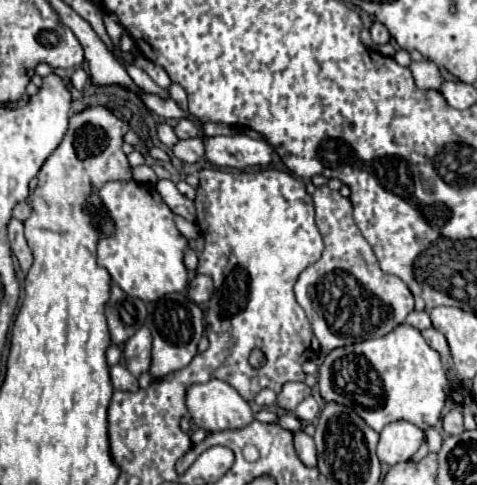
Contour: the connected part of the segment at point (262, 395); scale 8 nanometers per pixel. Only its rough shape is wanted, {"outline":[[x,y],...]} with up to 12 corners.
{"outline":[[262,389],[256,395],[258,407],[270,407],[276,403],[276,393]]}

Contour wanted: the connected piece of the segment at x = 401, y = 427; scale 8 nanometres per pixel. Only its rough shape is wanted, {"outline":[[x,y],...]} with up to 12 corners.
{"outline":[[396,421],[384,427],[378,459],[386,465],[408,461],[424,433]]}

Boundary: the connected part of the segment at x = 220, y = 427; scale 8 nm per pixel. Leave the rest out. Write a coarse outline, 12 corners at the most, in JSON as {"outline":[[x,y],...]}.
{"outline":[[220,379],[192,385],[192,421],[210,433],[242,429],[252,407]]}

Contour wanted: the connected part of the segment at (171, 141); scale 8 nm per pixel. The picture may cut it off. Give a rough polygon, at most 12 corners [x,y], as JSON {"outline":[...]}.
{"outline":[[158,125],[158,137],[168,149],[178,143],[174,129]]}

